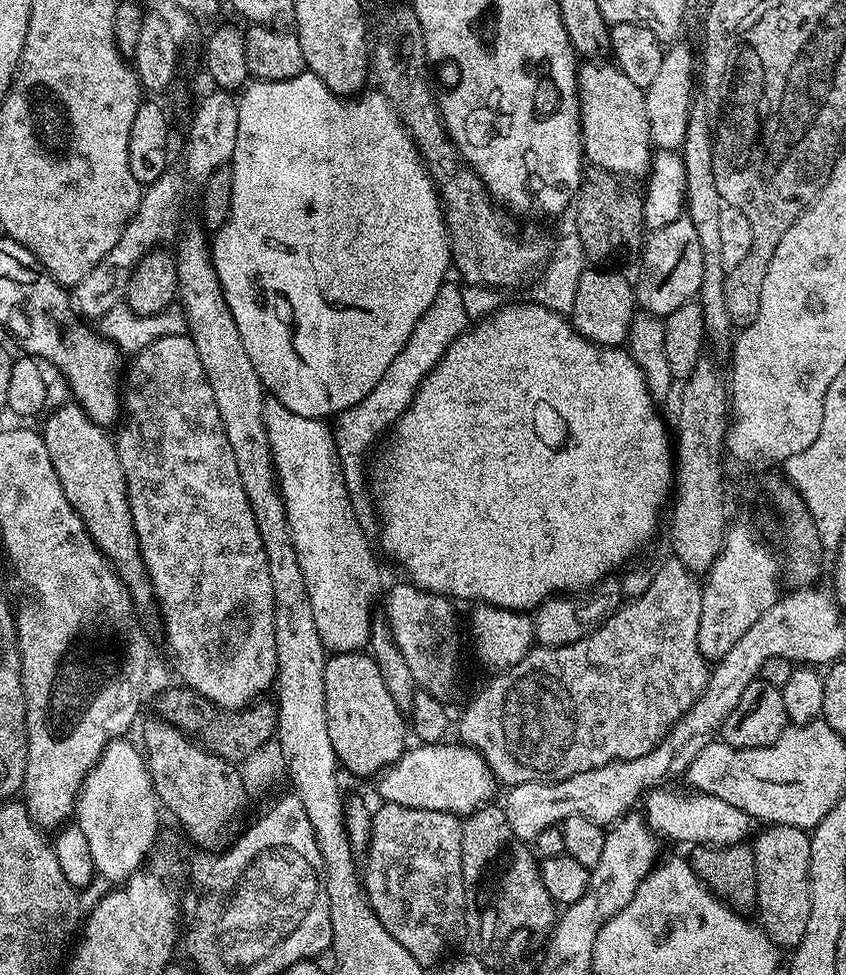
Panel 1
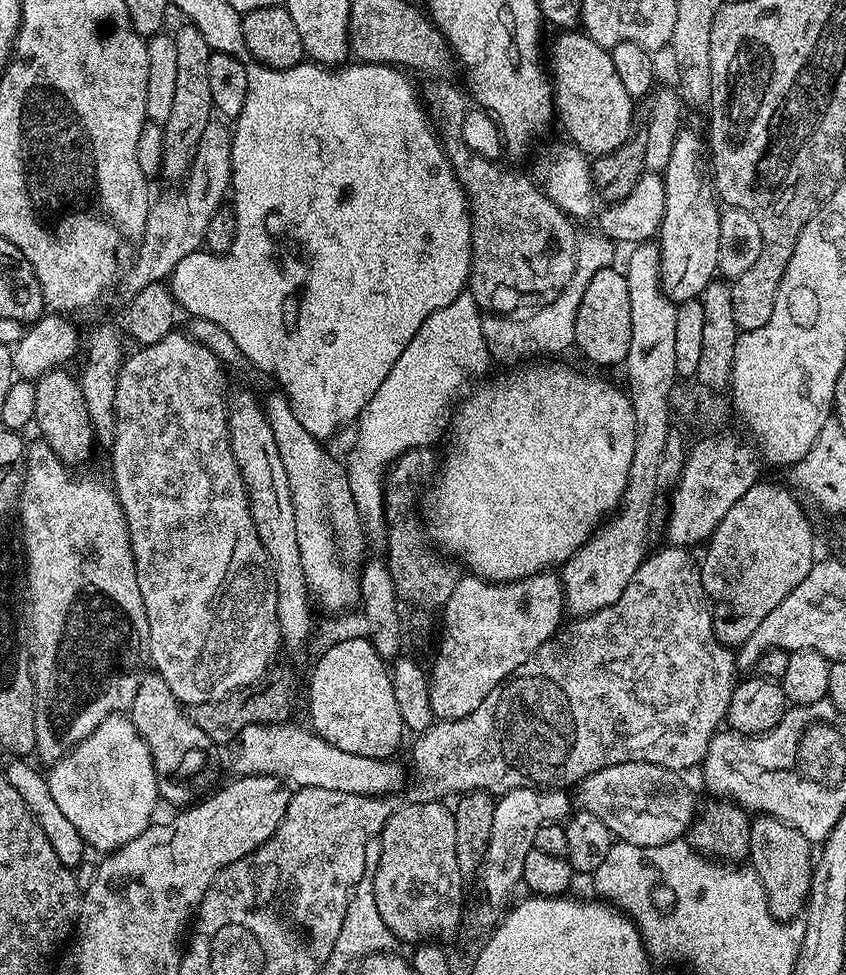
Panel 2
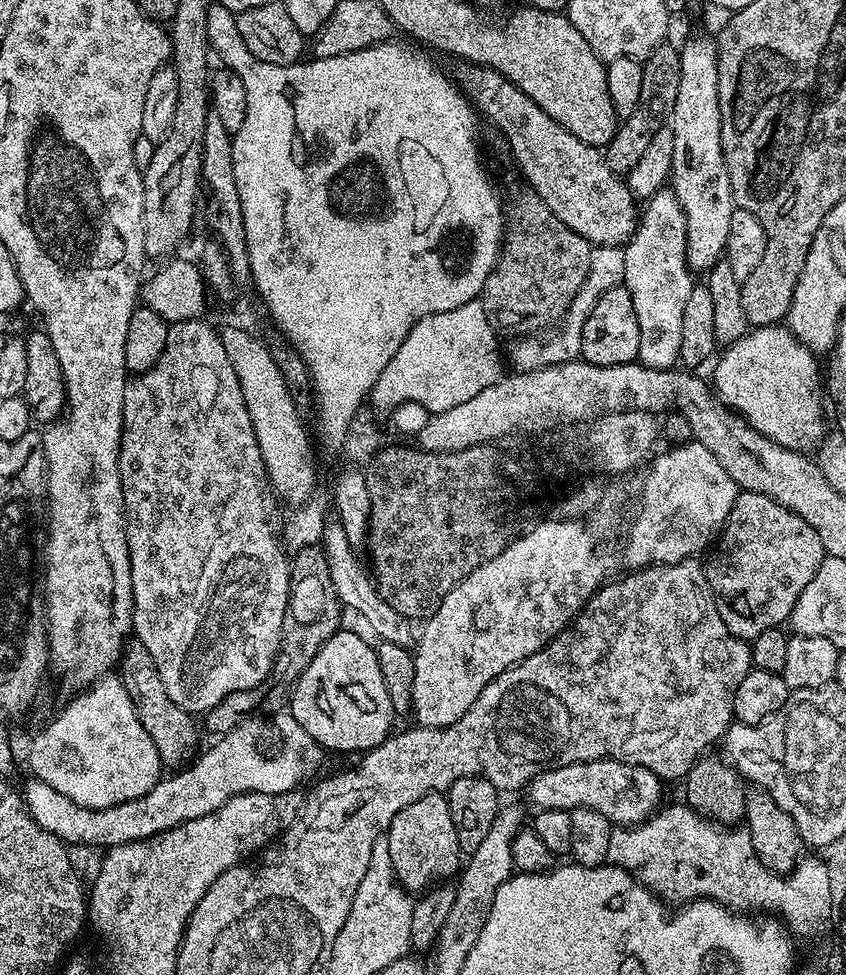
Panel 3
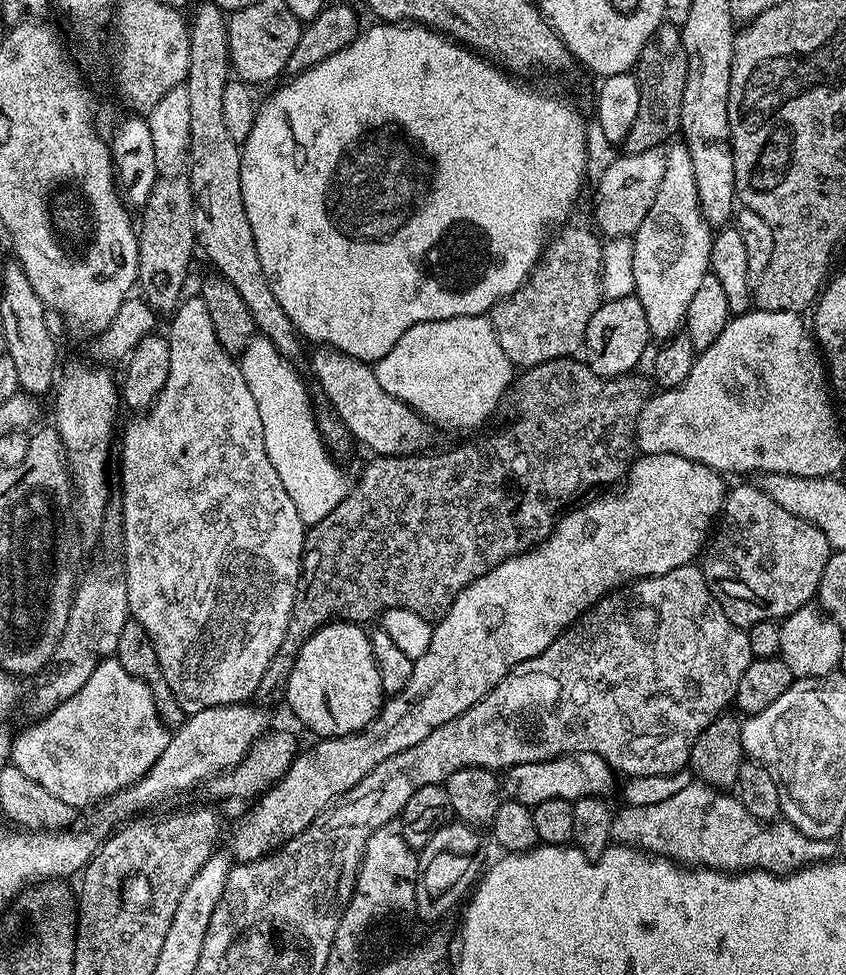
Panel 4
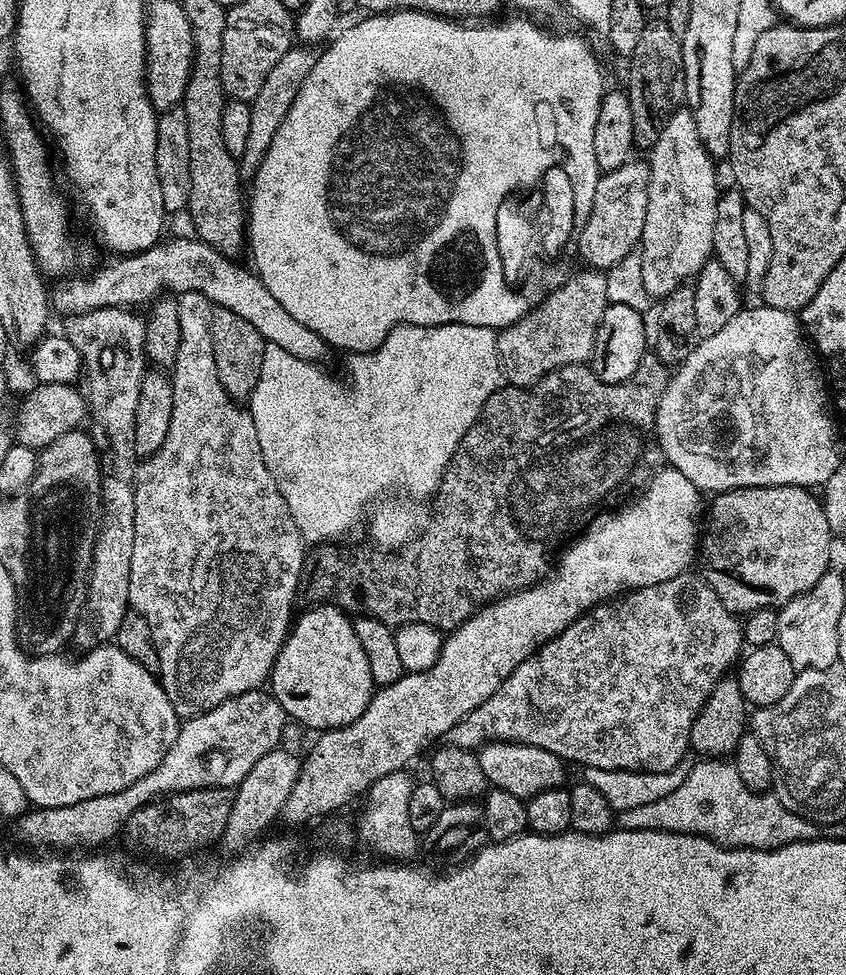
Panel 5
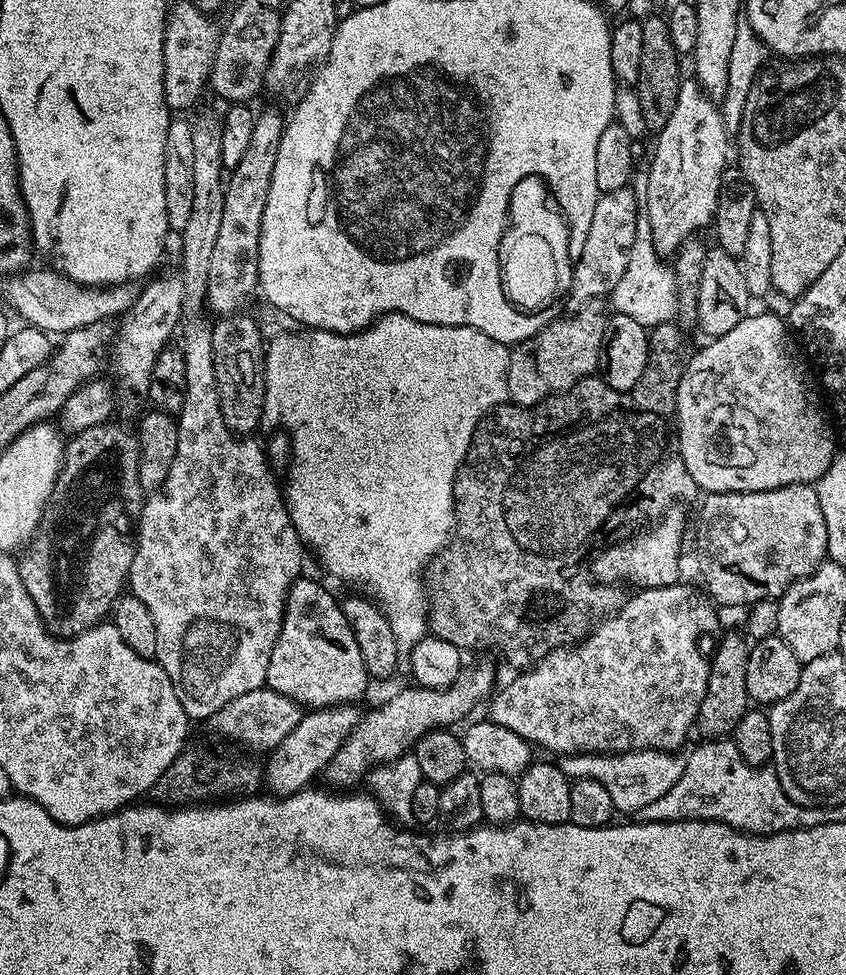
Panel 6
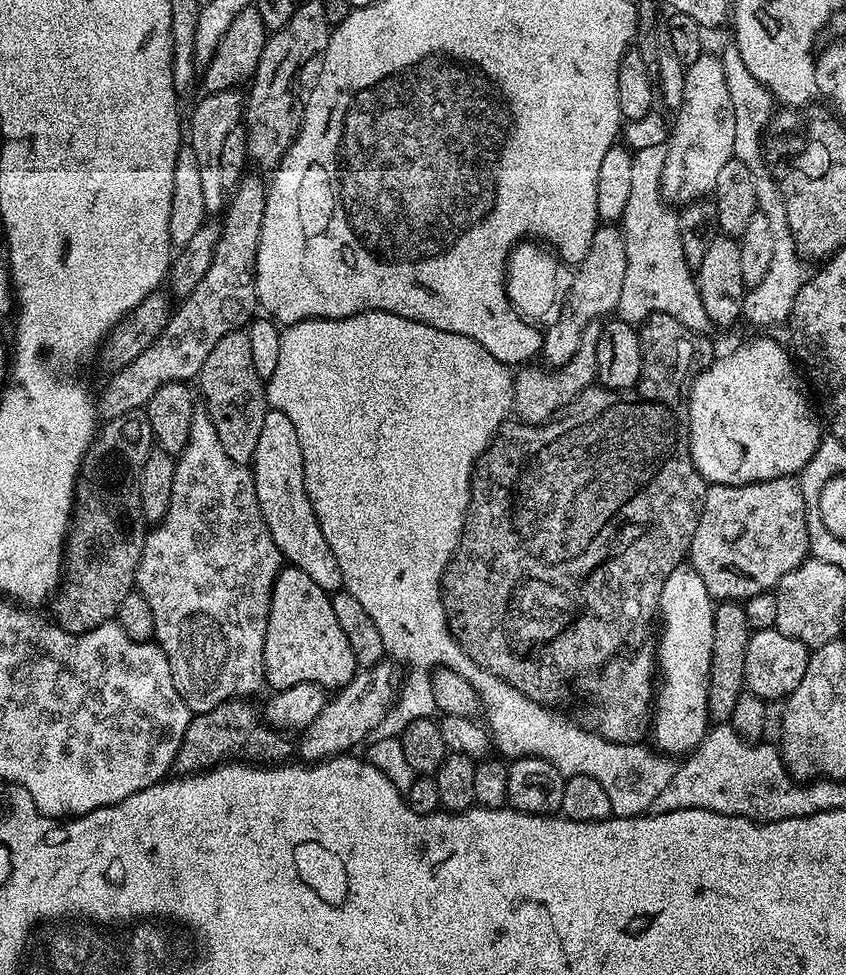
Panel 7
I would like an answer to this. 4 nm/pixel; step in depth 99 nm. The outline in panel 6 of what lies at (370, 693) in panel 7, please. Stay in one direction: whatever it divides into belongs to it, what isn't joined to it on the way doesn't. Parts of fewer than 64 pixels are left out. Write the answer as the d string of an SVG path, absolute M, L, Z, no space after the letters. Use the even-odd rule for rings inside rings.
M342 704L338 708L317 708L301 715L298 726L278 742L278 746L267 753L264 764L264 784L273 797L289 796L309 787L312 780L323 773L324 767L338 754L342 742L360 723L361 713L350 704Z

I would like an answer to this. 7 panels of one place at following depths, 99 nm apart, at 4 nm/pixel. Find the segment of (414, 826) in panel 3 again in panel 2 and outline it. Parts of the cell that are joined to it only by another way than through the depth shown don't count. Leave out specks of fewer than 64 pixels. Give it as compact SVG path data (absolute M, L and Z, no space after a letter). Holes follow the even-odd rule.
M408 804L405 808L397 807L380 831L382 854L377 870L373 873L374 896L382 920L397 941L428 942L435 937L432 936L435 932L440 936L448 936L459 924L461 927L465 915L464 876L460 873L462 861L456 849L452 813L453 809L449 805L447 808L444 804Z

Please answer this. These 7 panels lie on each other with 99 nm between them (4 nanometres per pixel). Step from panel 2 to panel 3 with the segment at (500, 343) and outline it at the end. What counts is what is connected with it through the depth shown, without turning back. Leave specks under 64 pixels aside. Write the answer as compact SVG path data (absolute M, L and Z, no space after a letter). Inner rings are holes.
M605 244L593 247L590 254L590 266L582 286L570 302L568 312L565 313L562 323L559 325L560 335L554 337L549 344L543 344L540 340L528 336L520 340L506 350L506 360L511 364L512 372L533 372L545 368L548 365L563 364L566 361L575 360L581 352L581 331L586 326L586 318L590 318L590 310L606 294L606 290L619 288L624 282L626 270L626 258L624 249L620 246L606 246Z

